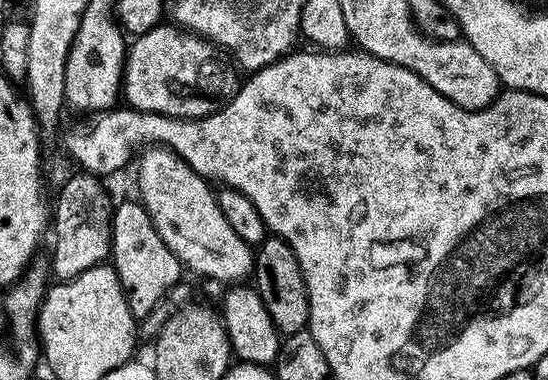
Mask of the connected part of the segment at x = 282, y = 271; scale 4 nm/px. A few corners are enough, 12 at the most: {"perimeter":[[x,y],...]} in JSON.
{"perimeter":[[283,239],[254,251],[252,286],[279,336],[307,330],[300,261]]}

